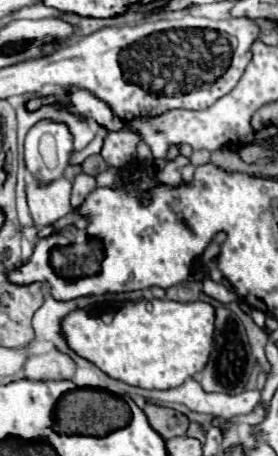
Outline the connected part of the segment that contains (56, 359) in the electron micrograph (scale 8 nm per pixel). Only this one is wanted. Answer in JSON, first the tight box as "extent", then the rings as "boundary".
{"extent":[24,350,76,380],"boundary":[[[50,350],[42,356],[30,356],[24,364],[24,374],[28,380],[70,380],[74,376],[76,364],[66,354]]]}

